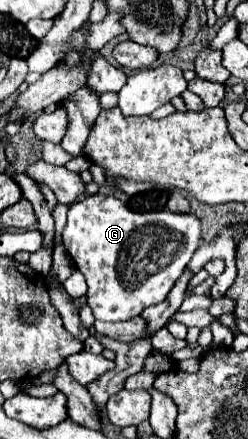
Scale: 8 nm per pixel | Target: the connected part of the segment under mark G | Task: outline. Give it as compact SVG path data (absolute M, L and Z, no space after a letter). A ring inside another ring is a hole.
M101 193L83 197L69 207L63 235L69 257L87 279L89 307L93 309L95 319L101 321L125 321L137 317L143 309L161 303L179 275L183 275L199 241L201 221L191 213L173 213L167 209L139 213L117 197ZM75 223L81 223L81 235L77 237ZM143 235L147 235L147 243L141 243Z

